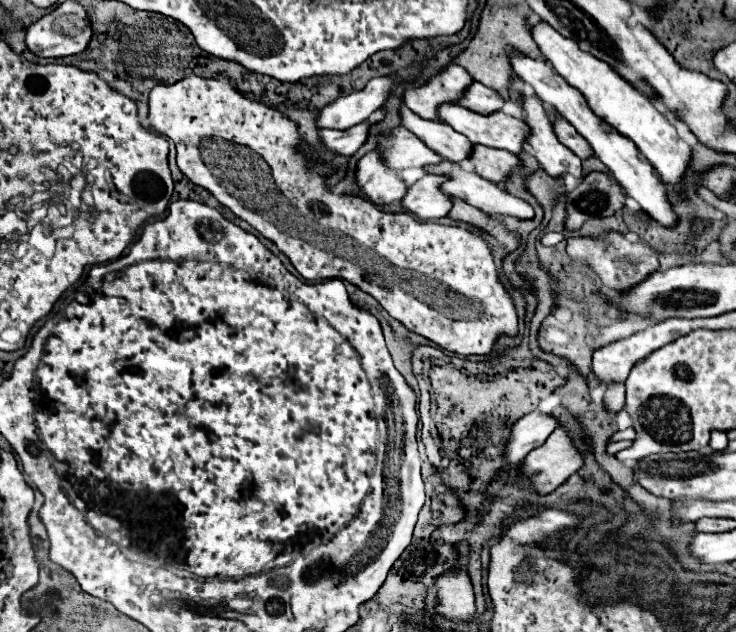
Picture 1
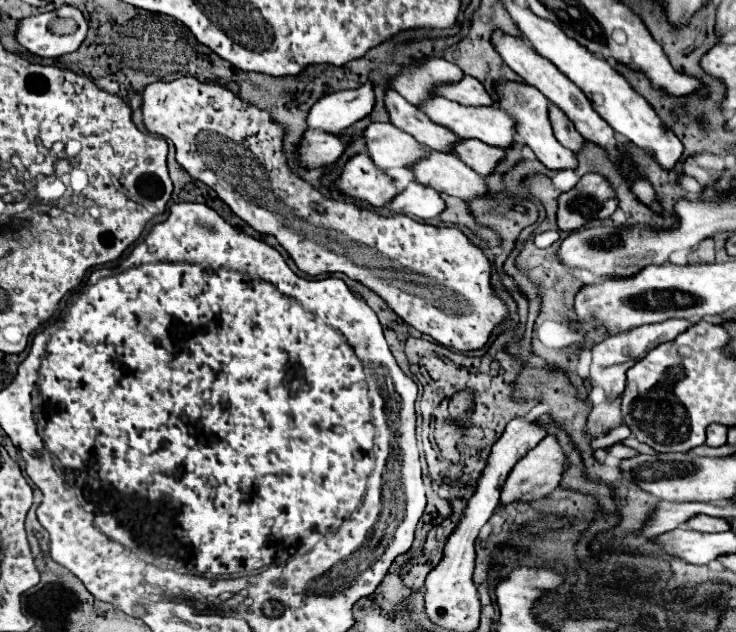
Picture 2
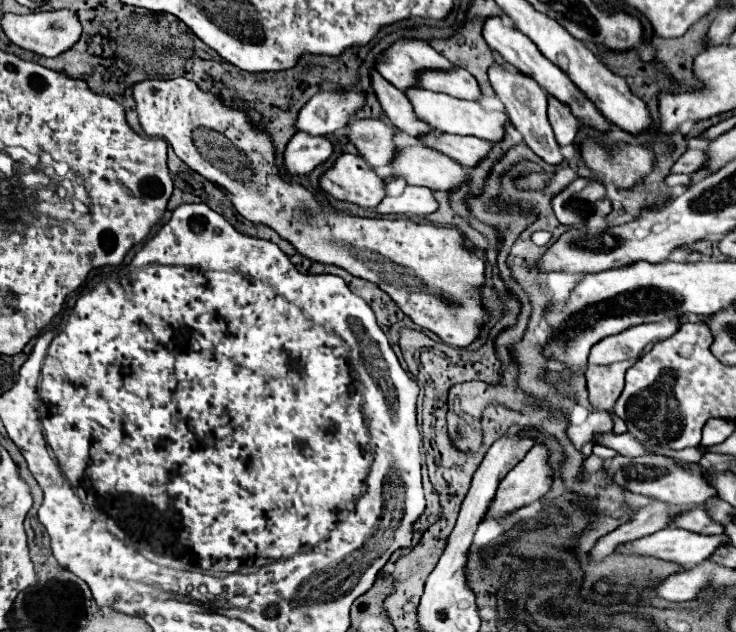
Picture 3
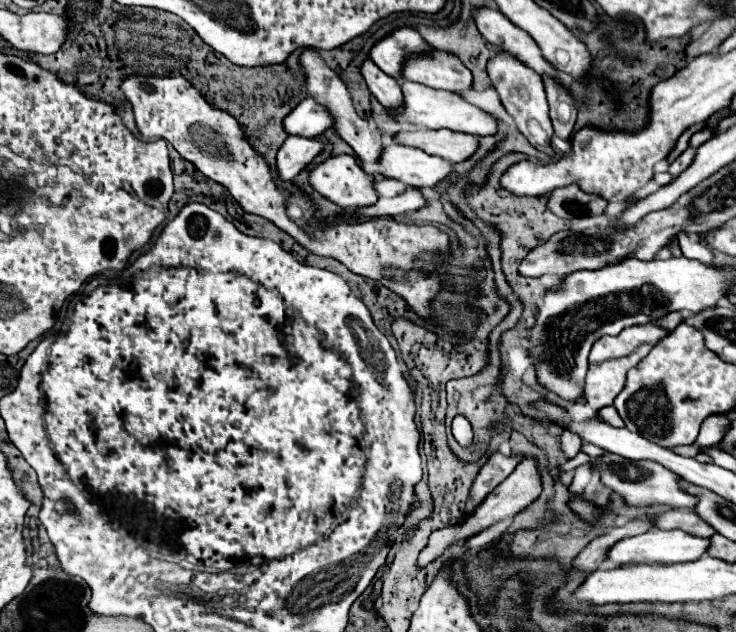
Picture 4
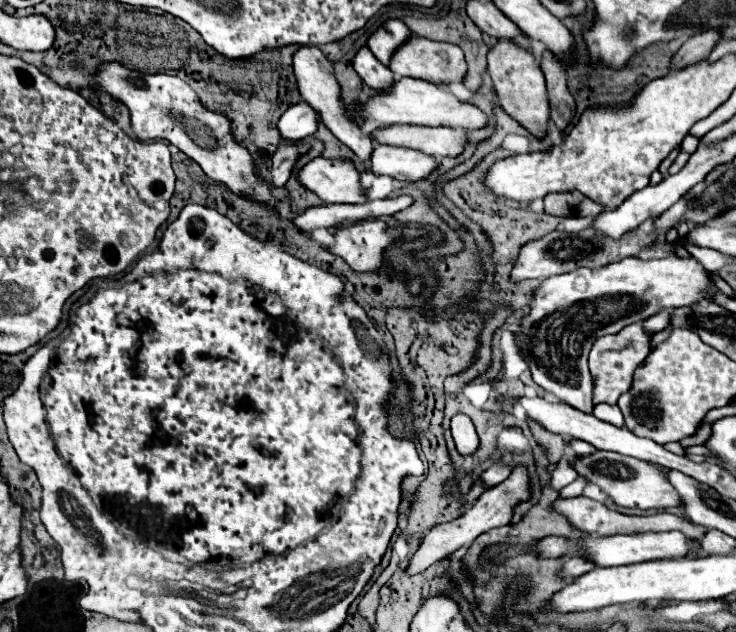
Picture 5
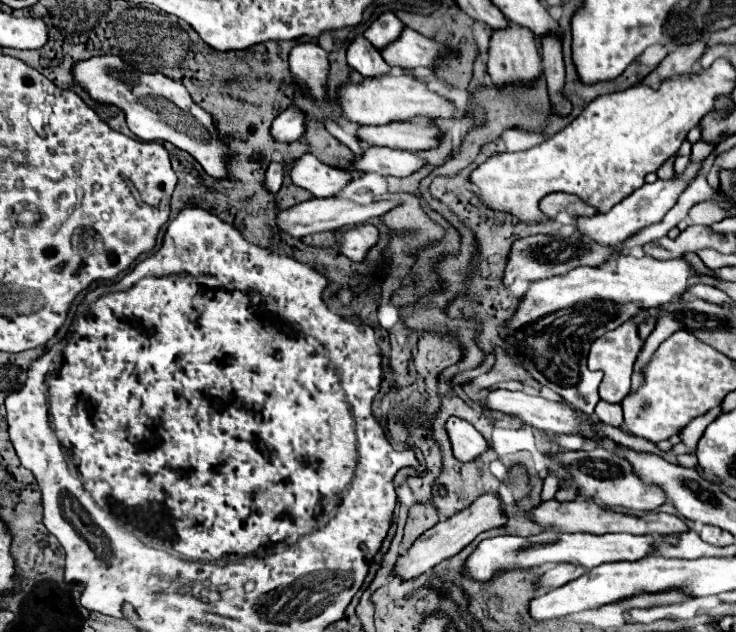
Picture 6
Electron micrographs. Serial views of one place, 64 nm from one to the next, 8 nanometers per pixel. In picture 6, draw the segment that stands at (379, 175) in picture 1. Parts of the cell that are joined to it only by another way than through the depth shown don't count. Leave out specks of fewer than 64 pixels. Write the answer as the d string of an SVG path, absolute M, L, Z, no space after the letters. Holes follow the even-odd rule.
M302 154L298 160L294 160L290 164L288 172L296 186L306 188L308 192L312 192L318 198L336 196L340 192L340 188L350 182L350 174L322 164L312 154Z

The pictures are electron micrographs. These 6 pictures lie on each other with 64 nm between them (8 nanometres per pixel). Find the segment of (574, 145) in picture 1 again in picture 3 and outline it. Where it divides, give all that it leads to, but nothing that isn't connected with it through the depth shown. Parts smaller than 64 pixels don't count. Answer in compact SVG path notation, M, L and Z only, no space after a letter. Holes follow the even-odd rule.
M548 98L548 118L554 128L558 144L574 144L574 136L578 130L576 116L572 116L572 110L568 110L568 104L560 104L560 100Z

